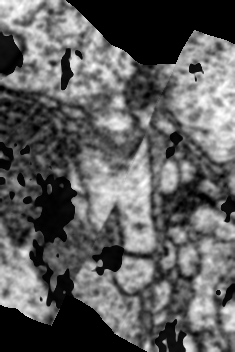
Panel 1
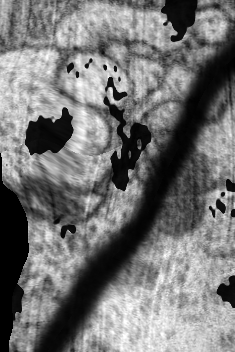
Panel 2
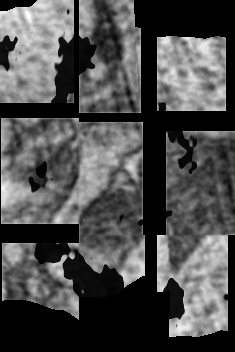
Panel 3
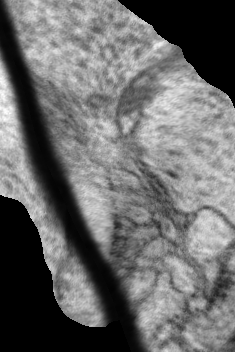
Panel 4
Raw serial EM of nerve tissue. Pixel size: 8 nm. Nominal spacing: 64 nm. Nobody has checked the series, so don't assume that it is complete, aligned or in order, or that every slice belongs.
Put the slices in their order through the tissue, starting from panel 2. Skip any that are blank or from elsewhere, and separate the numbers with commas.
2, 4, 1, 3

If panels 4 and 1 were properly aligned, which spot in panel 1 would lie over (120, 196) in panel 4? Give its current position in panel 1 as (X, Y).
(157, 170)

